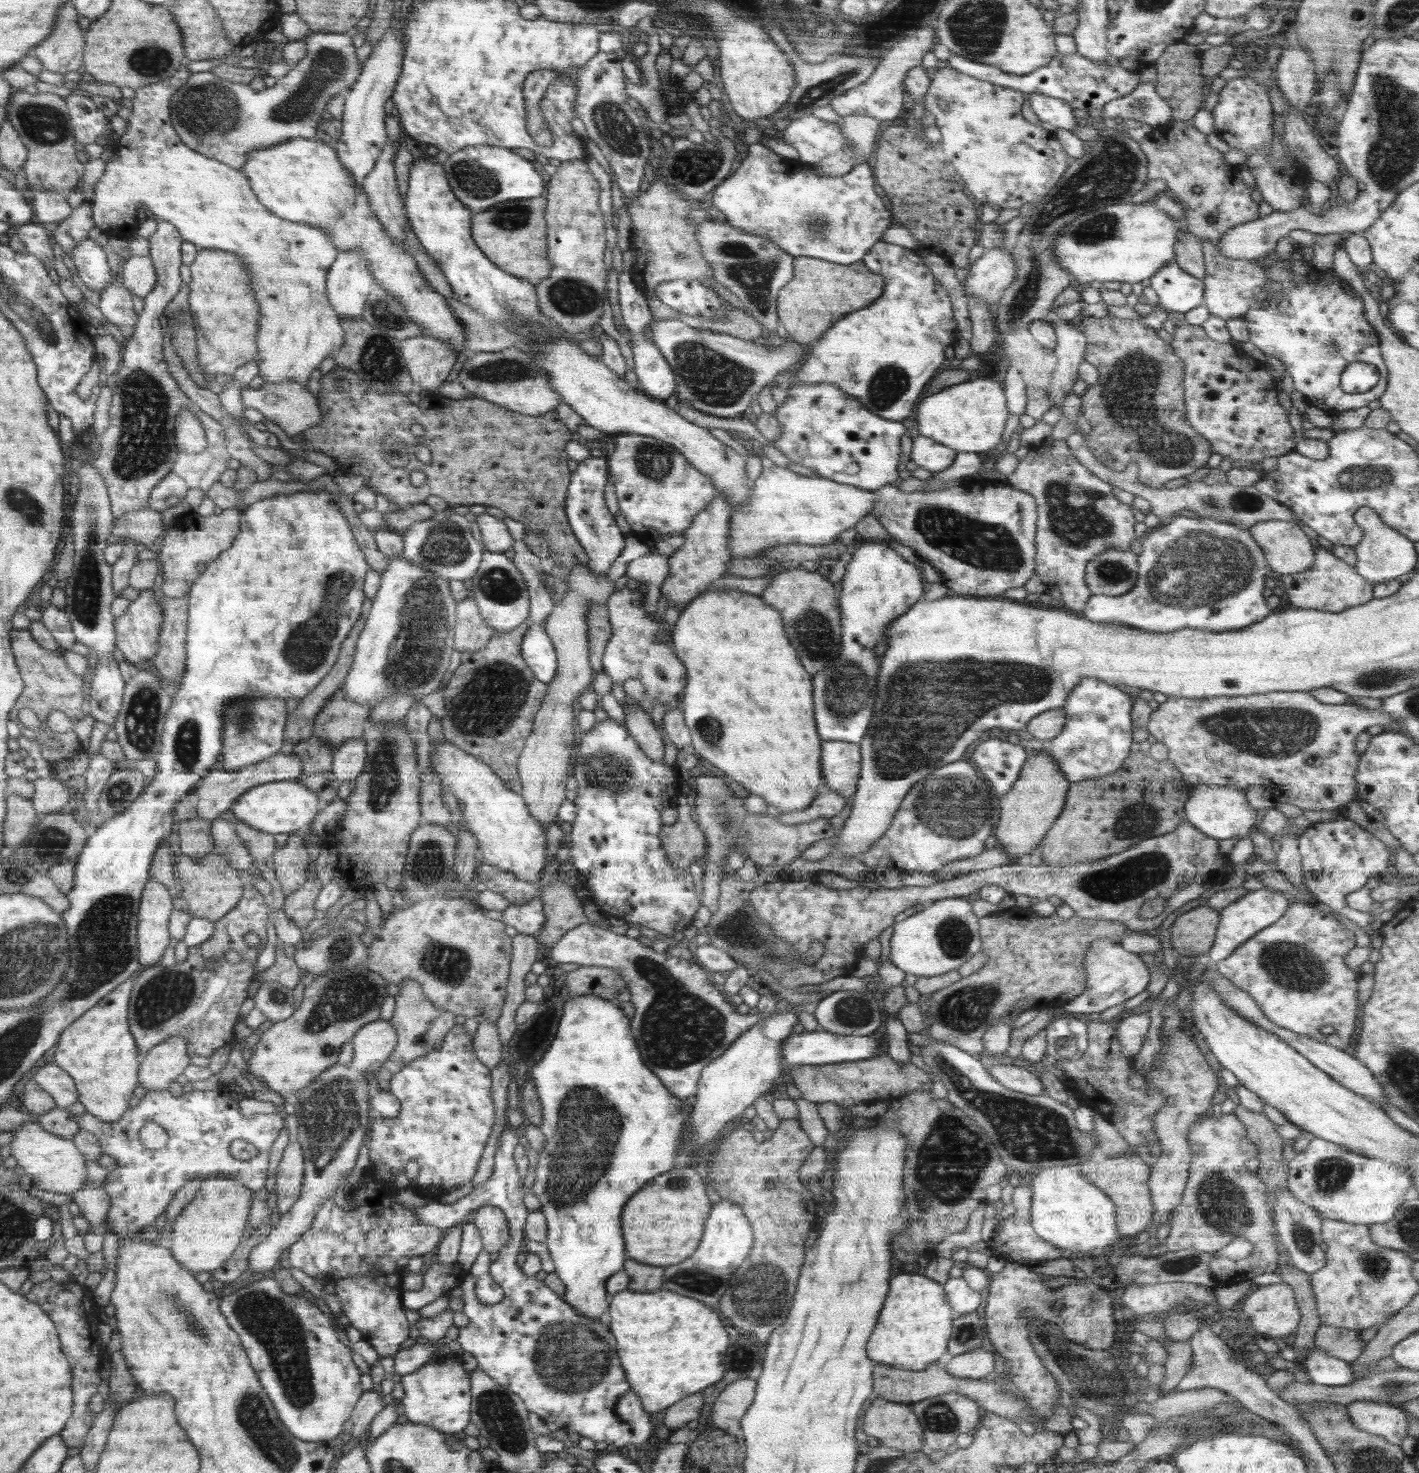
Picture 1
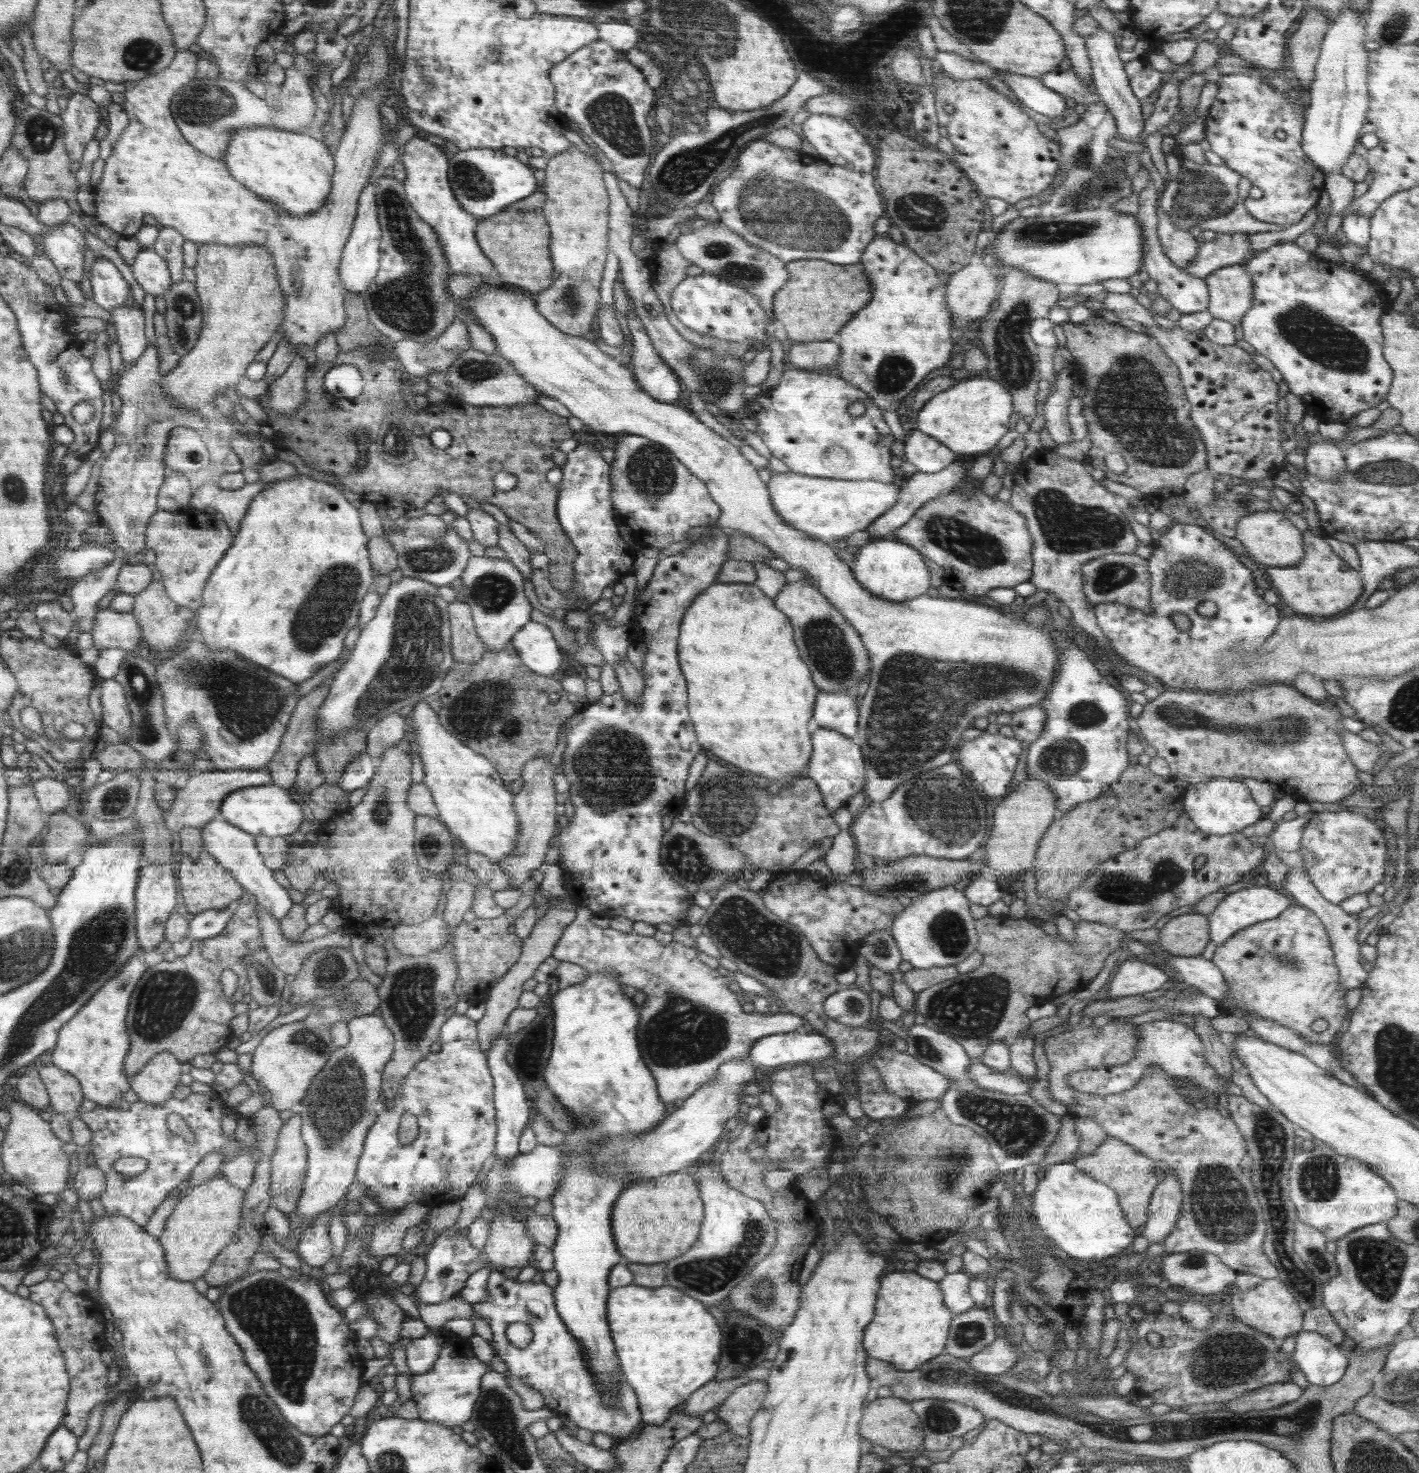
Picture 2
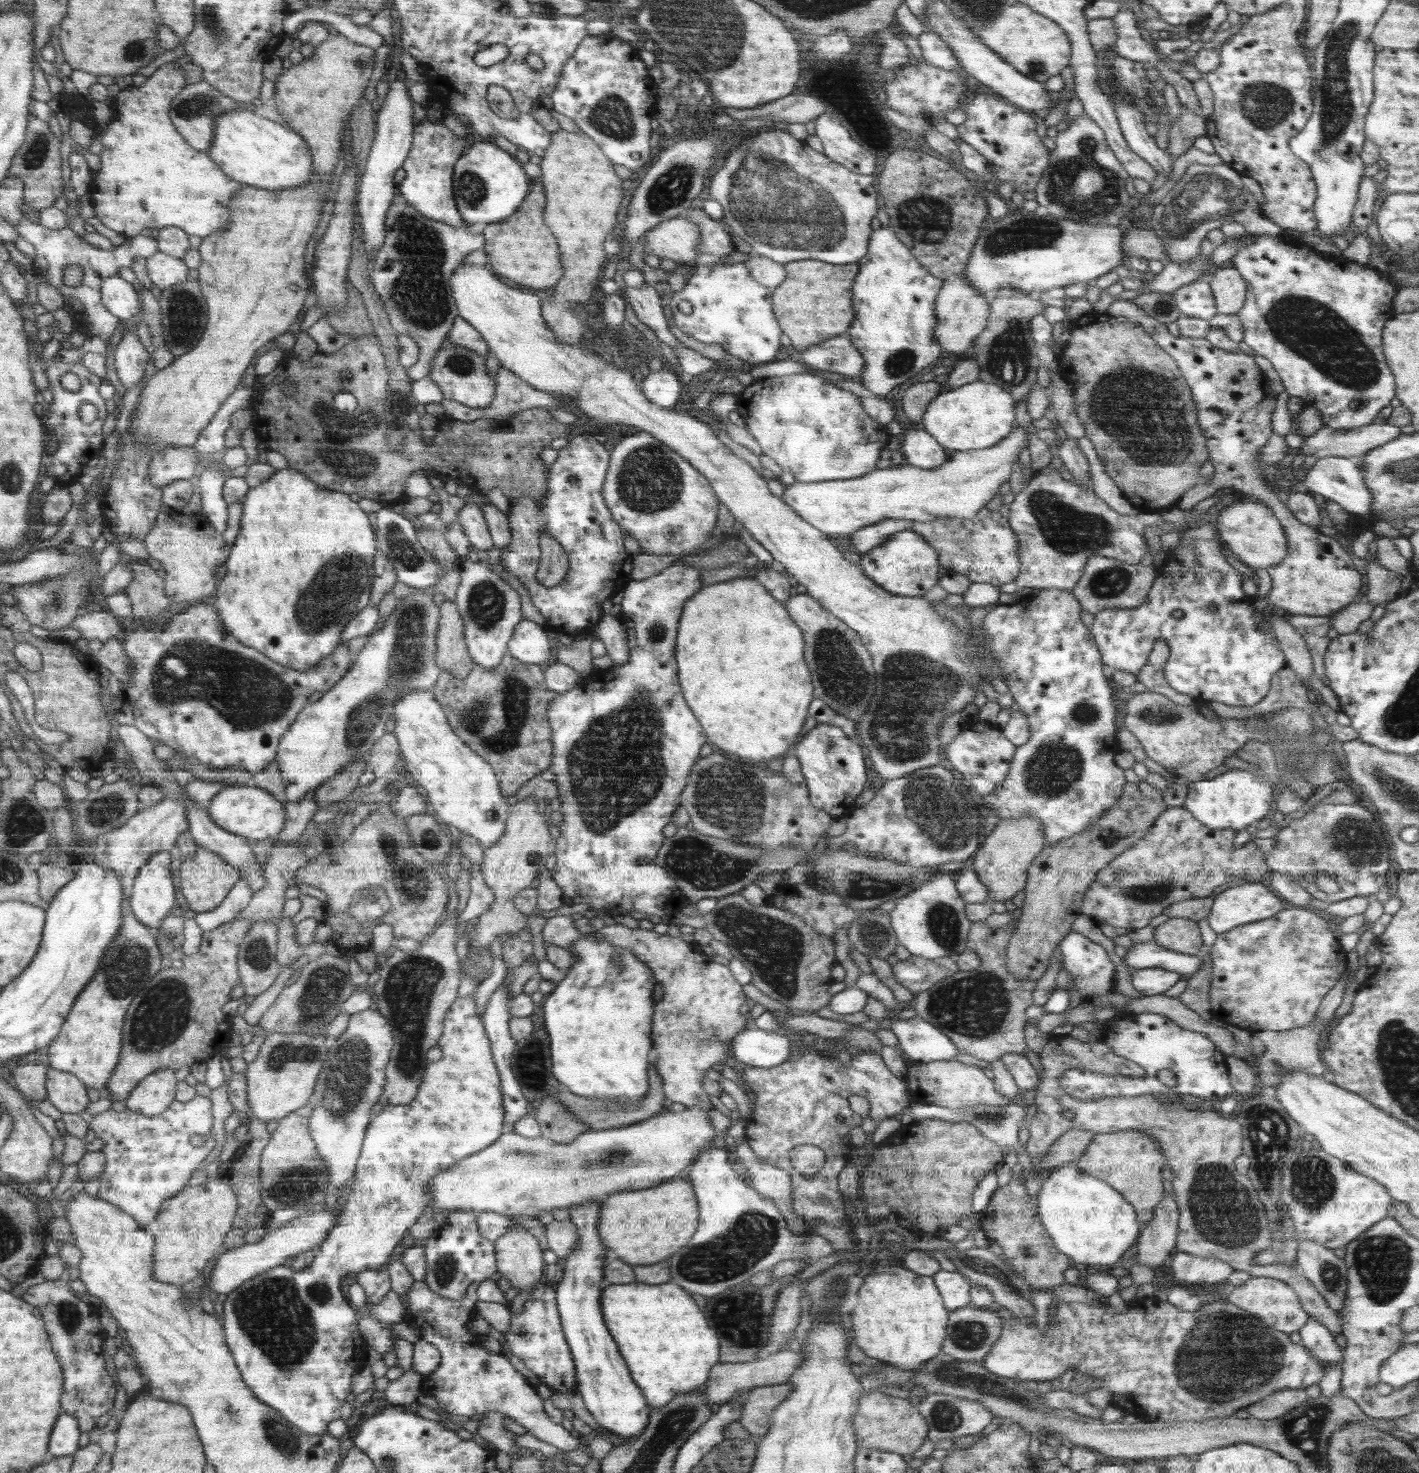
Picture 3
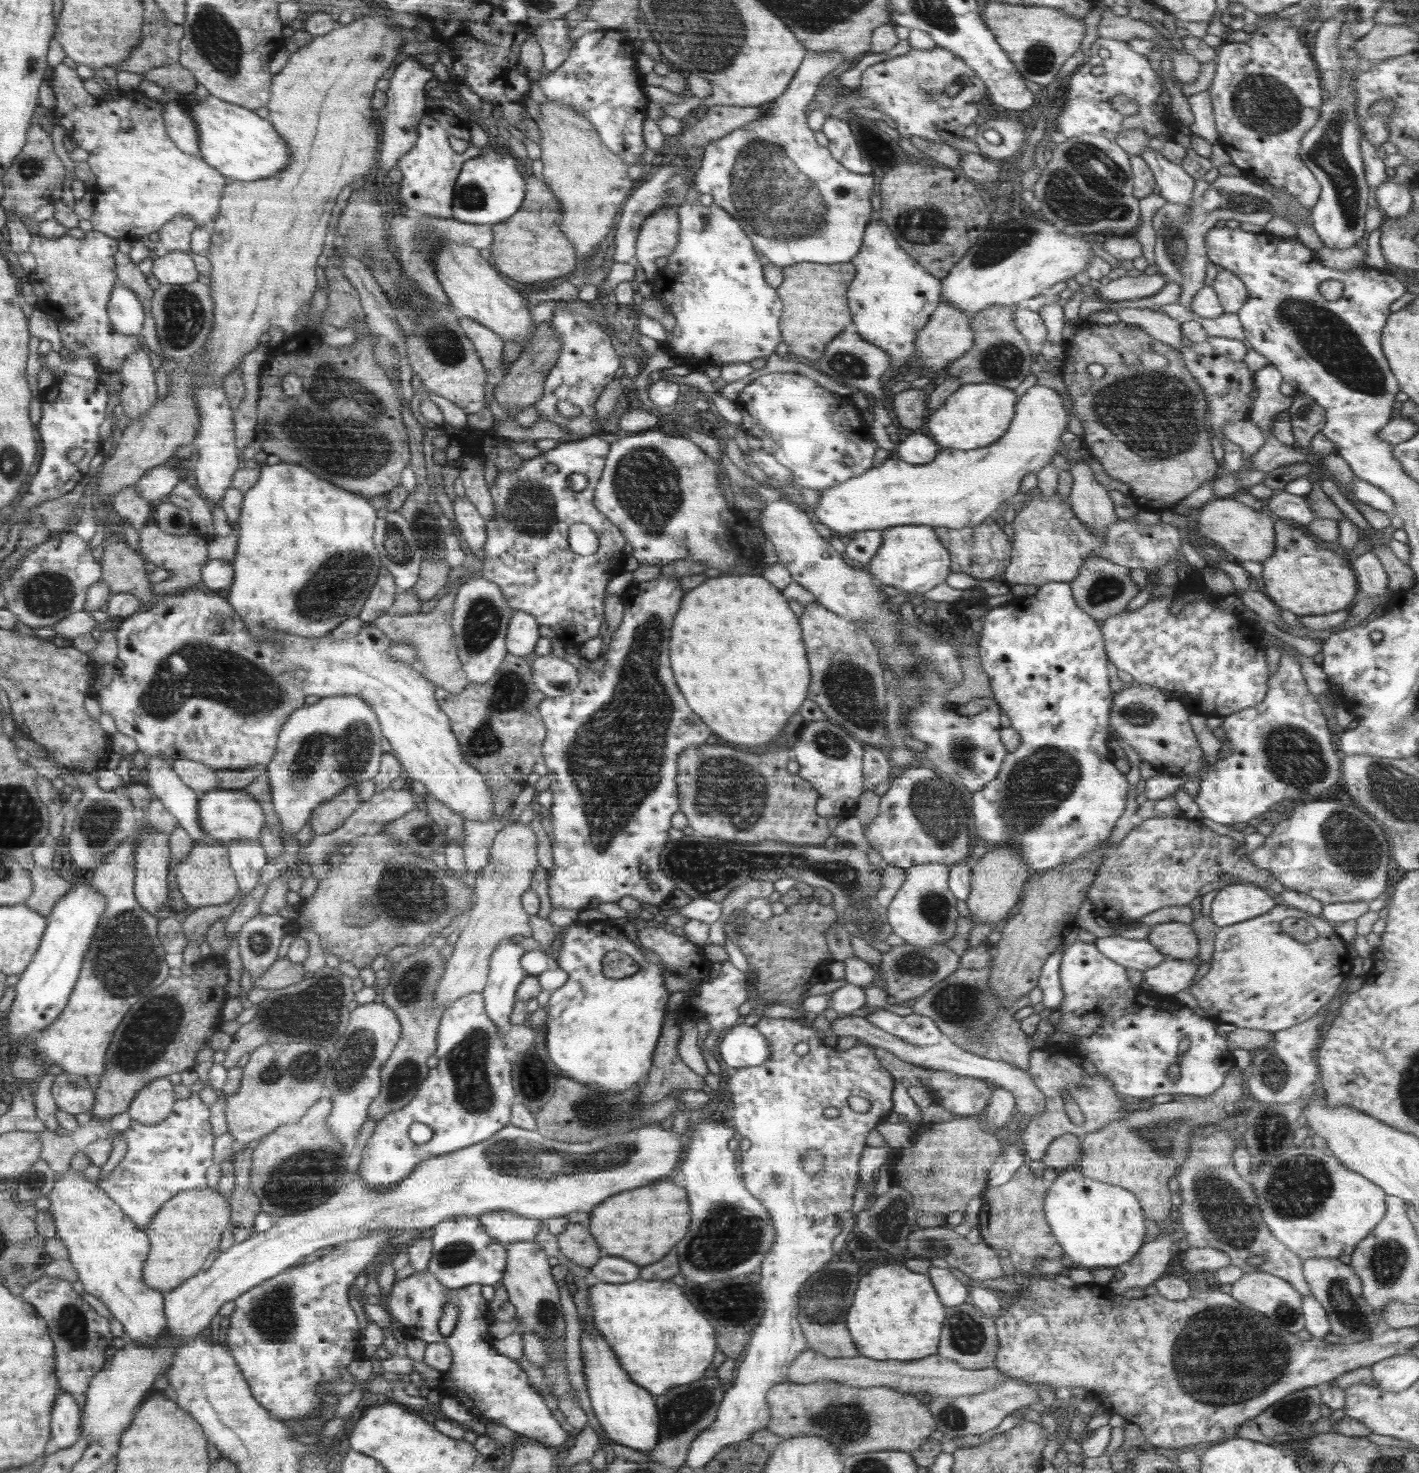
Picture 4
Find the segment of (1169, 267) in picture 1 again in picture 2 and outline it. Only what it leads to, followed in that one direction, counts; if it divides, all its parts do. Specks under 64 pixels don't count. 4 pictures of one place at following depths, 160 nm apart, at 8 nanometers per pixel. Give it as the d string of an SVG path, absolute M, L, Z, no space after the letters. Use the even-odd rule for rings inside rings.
M1150 180L1149 185L1138 195L1139 206L1137 219L1139 225L1144 232L1144 246L1142 246L1142 258L1144 258L1143 270L1145 270L1150 279L1157 283L1156 296L1164 298L1173 308L1178 310L1181 314L1191 314L1203 312L1208 309L1209 304L1209 290L1204 279L1194 277L1176 265L1174 265L1170 258L1164 255L1164 250L1160 245L1157 236L1157 199L1160 194L1157 193L1156 185Z

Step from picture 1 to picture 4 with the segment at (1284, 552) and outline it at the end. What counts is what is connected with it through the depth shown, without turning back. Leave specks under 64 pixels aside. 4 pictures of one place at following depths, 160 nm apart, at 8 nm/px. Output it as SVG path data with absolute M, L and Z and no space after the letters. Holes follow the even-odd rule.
M1234 496L1222 497L1201 507L1196 520L1202 538L1238 563L1245 560L1261 563L1274 554L1274 522L1272 522L1270 512L1265 508L1262 511L1256 511L1236 501Z

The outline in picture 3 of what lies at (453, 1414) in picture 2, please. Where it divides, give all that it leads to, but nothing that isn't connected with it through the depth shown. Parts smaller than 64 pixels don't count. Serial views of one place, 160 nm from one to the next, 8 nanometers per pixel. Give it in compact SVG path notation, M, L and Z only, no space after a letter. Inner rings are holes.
M424 1280L414 1281L405 1294L405 1319L416 1321L421 1328L421 1340L433 1344L441 1354L438 1368L426 1375L422 1381L421 1392L432 1394L440 1402L442 1408L450 1414L476 1418L487 1412L499 1412L512 1418L533 1434L538 1440L556 1446L567 1453L576 1449L584 1449L591 1456L588 1445L564 1429L554 1424L544 1412L542 1398L536 1394L532 1386L528 1386L526 1378L516 1372L516 1368L508 1362L504 1354L491 1353L480 1346L478 1338L469 1331L469 1323L480 1315L477 1309L477 1288L480 1282L473 1282L464 1298L451 1299L439 1295Z

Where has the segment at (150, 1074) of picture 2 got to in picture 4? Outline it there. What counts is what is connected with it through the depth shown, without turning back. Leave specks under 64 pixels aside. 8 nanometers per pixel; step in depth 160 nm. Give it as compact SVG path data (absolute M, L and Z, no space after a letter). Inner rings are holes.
M164 1076L156 1078L138 1092L128 1112L132 1120L142 1124L158 1124L173 1112L174 1102L172 1082Z

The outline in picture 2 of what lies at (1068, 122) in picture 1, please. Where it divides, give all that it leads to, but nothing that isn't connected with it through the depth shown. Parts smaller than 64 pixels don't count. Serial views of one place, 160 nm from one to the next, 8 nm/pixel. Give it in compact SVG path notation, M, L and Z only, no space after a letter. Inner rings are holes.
M1001 71L999 76L1014 92L1016 98L1032 110L1050 118L1060 116L1067 108L1064 97L1055 90L1043 85L1039 78Z

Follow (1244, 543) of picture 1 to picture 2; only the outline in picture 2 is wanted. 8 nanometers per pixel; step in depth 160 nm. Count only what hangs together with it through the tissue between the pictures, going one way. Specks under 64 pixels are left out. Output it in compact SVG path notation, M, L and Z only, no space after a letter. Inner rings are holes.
M1175 522L1158 541L1152 540L1149 545L1153 553L1150 559L1146 560L1149 562L1148 570L1151 574L1150 602L1153 612L1136 610L1118 602L1095 605L1099 629L1110 640L1110 646L1126 663L1149 672L1170 689L1240 693L1251 691L1252 686L1260 686L1263 678L1257 677L1251 671L1251 665L1258 664L1258 660L1246 662L1245 656L1255 656L1255 652L1259 652L1266 639L1277 629L1281 617L1275 605L1266 603L1262 596L1255 593L1257 586L1252 577L1252 570L1240 563L1226 544L1194 524ZM1205 600L1212 600L1218 606L1218 612L1210 619L1202 617L1196 611L1196 606ZM1172 612L1186 614L1192 621L1190 628L1178 630L1170 617ZM1223 664L1228 668L1228 672L1221 675L1219 668Z

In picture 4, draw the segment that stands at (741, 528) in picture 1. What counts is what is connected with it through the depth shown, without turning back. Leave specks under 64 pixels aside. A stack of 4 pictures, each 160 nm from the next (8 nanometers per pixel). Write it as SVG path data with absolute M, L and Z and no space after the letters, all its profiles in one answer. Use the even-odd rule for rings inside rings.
M1032 386L1032 388L1027 390L1024 395L1017 399L1013 419L1011 420L1009 427L1006 429L1006 432L996 442L982 448L975 448L974 450L967 451L943 448L942 451L934 457L932 462L922 463L921 465L904 462L902 459L886 460L886 462L882 462L881 466L867 470L860 476L851 478L850 480L837 484L836 486L831 486L831 488L827 488L826 490L820 490L820 503L818 503L818 507L816 507L816 509L810 509L811 513L814 513L814 520L816 522L826 525L832 531L839 533L844 538L848 538L851 534L858 533L863 530L882 530L900 525L926 525L931 527L946 527L952 529L976 526L983 521L986 521L987 517L994 516L996 510L998 510L998 506L1000 506L1002 502L1006 502L1010 496L1014 496L1014 494L1019 492L1021 480L1027 474L1032 473L1037 475L1038 472L1044 468L1044 466L1051 464L1054 454L1059 454L1062 450L1071 452L1069 444L1063 445L1060 441L1060 436L1062 436L1062 433L1068 428L1068 416L1069 413L1066 412L1064 405L1062 405L1062 397L1060 397L1060 394L1058 394L1057 391L1052 390L1052 388L1047 388L1046 386Z

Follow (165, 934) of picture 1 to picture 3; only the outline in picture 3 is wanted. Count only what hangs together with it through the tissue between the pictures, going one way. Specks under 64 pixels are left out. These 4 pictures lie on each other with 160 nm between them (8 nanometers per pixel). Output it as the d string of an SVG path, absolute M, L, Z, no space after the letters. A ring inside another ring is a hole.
M158 852L143 865L133 882L129 905L135 917L157 929L174 906L174 882L170 878L170 854Z

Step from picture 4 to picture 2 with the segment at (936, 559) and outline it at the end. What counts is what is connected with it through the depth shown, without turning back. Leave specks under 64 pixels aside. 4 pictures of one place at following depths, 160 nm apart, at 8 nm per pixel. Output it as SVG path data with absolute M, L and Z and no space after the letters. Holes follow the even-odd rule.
M880 538L857 548L851 570L857 581L878 598L890 602L912 601L917 596L932 592L932 578L922 556L923 554L913 546L903 543L898 538Z

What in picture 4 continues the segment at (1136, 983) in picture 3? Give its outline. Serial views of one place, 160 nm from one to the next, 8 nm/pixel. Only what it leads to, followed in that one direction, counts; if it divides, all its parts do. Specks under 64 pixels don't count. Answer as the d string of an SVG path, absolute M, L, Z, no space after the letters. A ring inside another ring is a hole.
M1168 959L1143 972L1146 984L1157 996L1173 996L1191 986L1199 963L1191 960Z

